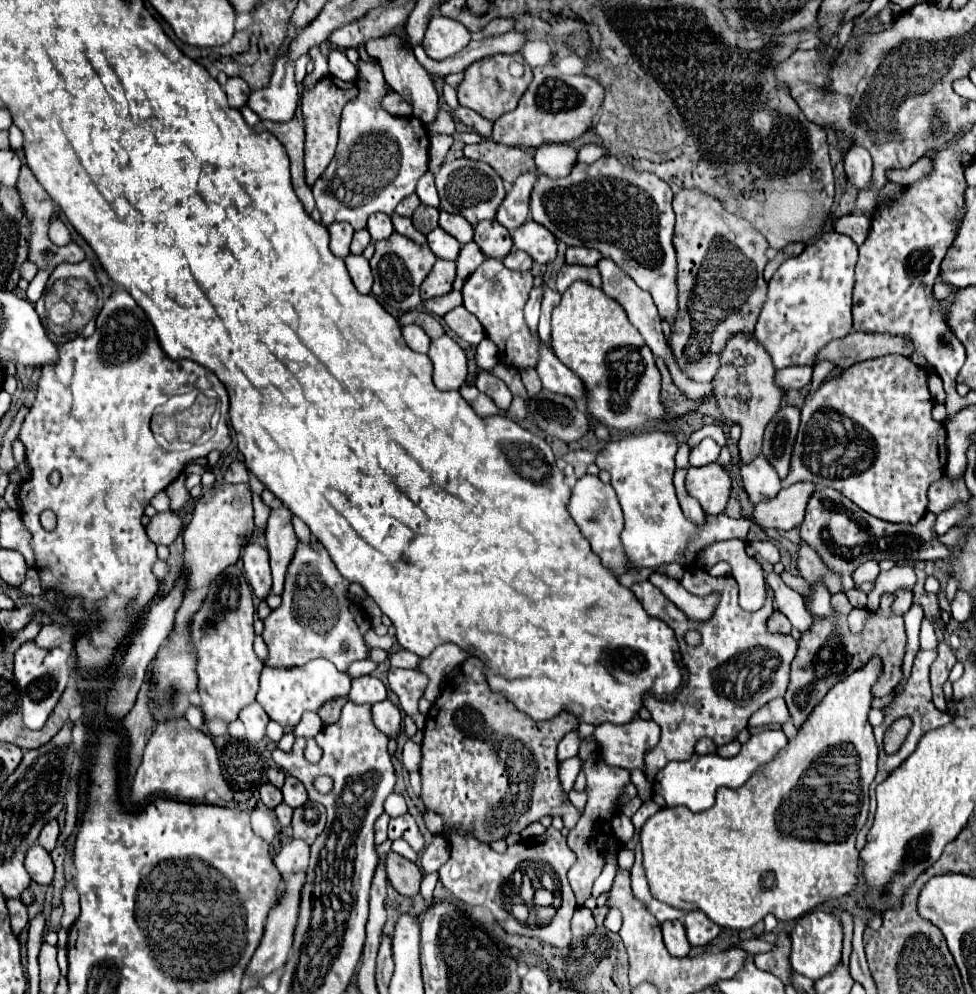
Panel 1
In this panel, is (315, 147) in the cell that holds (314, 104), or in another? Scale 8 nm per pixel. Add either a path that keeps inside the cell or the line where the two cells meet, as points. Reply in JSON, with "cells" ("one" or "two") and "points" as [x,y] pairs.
{"cells":"one","points":[[323,125]]}

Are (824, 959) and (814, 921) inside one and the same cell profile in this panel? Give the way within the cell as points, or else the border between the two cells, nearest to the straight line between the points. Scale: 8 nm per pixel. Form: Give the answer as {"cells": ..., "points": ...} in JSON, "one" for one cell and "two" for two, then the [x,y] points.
{"cells":"one","points":[[825,952]]}

